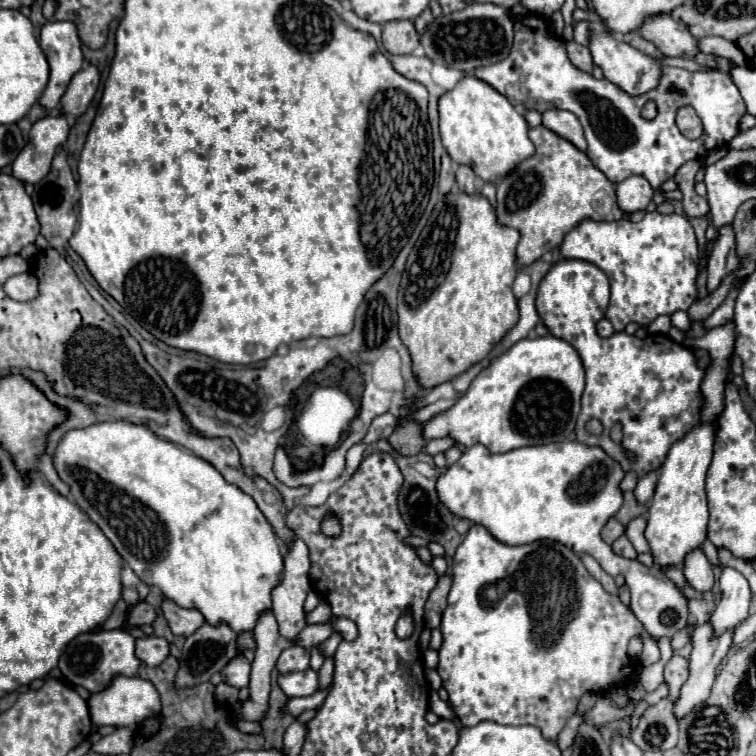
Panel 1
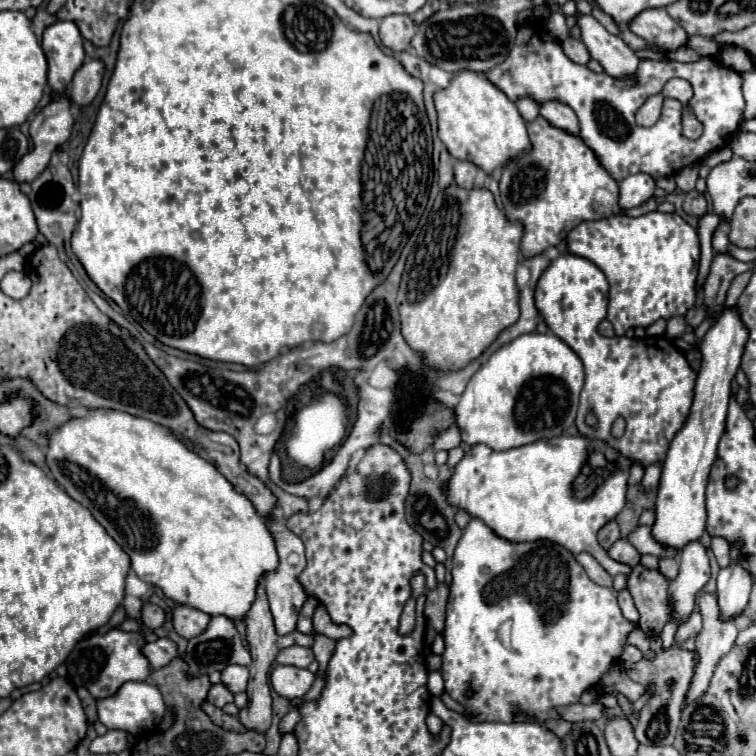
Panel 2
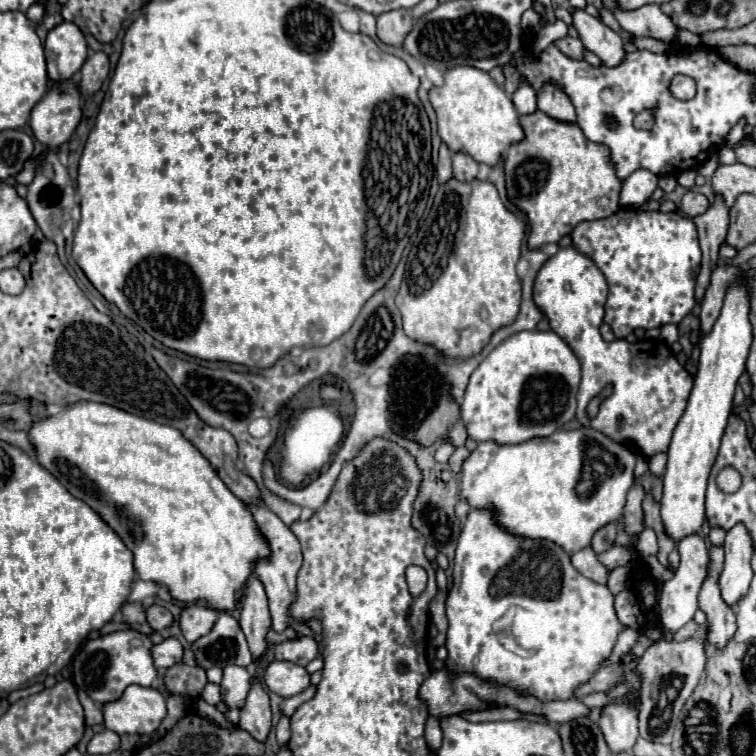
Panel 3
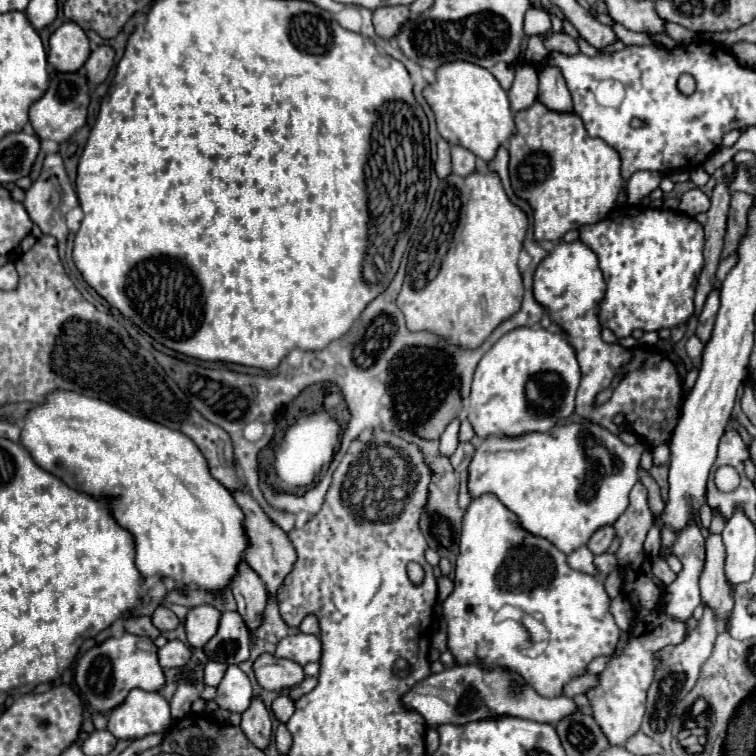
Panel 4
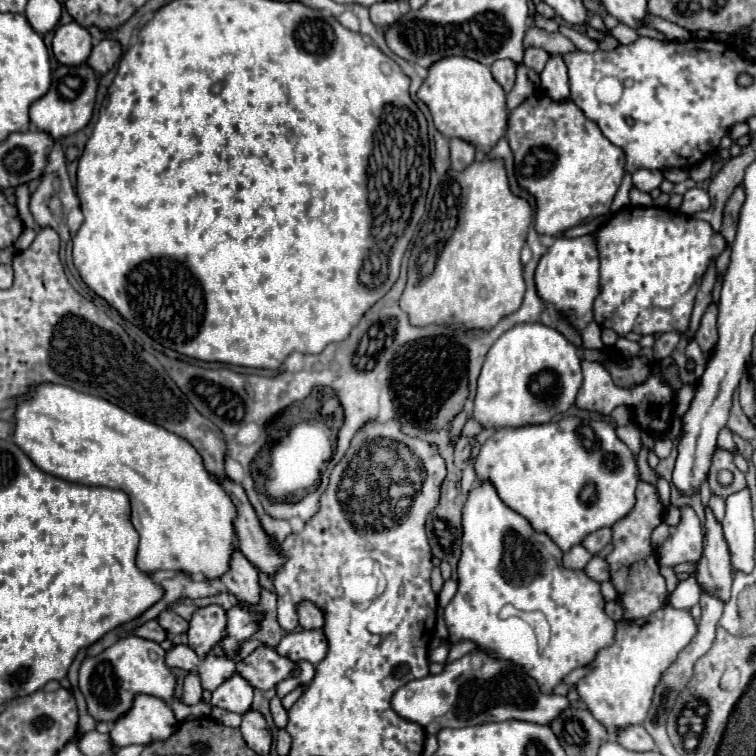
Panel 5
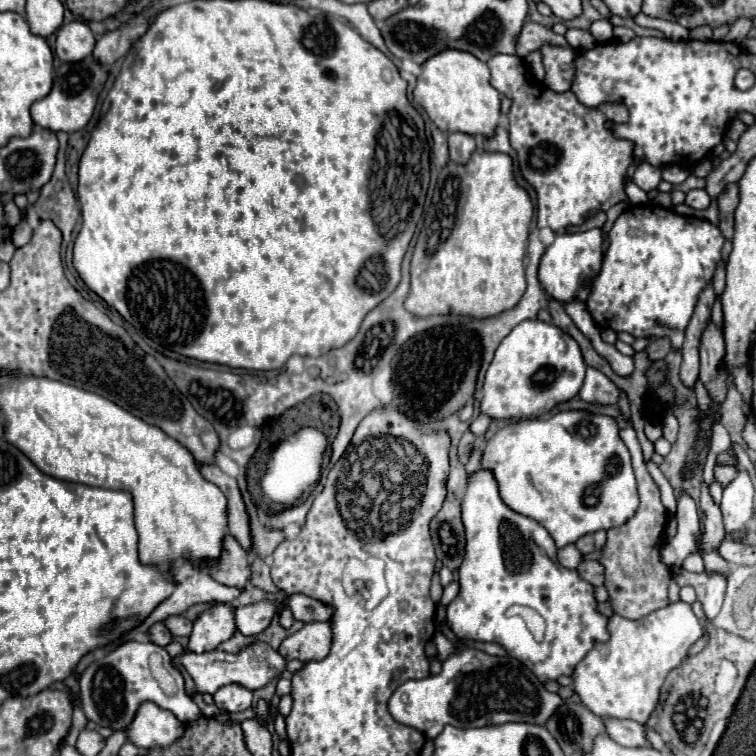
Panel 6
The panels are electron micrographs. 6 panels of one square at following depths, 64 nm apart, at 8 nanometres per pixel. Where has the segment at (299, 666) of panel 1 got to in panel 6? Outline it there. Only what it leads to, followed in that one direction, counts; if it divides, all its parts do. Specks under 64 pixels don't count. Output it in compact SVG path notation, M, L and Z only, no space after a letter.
M310 622L304 624L302 630L288 636L280 644L280 654L286 660L302 660L302 662L318 662L324 660L330 652L330 622Z

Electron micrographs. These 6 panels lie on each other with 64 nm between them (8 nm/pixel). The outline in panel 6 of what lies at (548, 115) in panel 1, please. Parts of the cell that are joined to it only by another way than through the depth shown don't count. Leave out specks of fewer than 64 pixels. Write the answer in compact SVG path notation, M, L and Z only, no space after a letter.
M566 46L566 48L540 48L540 52L544 54L544 68L546 68L544 84L558 94L570 90L574 76L572 60L576 56L576 50Z

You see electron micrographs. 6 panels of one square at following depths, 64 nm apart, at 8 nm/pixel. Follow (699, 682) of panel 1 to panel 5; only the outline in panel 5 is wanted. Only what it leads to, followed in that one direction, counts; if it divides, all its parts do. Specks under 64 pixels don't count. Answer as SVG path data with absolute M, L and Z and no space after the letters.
M706 510L704 526L704 554L698 564L698 582L706 594L728 602L732 590L732 568L722 526L714 520L710 510Z

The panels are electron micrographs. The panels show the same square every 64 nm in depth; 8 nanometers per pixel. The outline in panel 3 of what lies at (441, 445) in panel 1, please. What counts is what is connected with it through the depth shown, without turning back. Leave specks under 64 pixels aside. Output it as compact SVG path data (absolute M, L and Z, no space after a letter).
M456 422L454 428L448 432L448 442L452 446L462 446L466 442L466 428L462 422Z

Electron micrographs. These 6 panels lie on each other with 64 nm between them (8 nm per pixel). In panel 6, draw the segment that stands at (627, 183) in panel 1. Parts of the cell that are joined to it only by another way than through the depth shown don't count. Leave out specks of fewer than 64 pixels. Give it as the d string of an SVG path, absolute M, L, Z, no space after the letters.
M640 164L640 166L636 168L632 180L634 180L634 184L636 184L638 188L642 188L644 192L650 192L650 190L658 188L658 184L660 184L660 180L662 180L662 172L660 172L658 168L650 166L650 164Z

